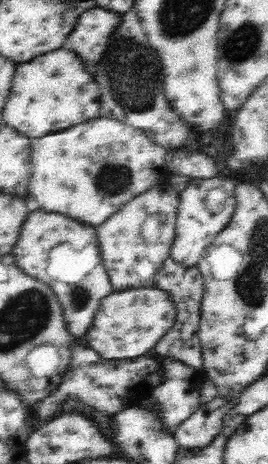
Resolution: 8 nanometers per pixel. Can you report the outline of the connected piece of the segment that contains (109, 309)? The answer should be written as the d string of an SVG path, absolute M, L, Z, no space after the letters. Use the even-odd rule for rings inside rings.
M155 285L130 288L104 298L96 320L84 340L90 342L90 348L94 348L102 358L136 358L148 354L158 344L162 336L175 325L176 317L176 304L167 290Z

